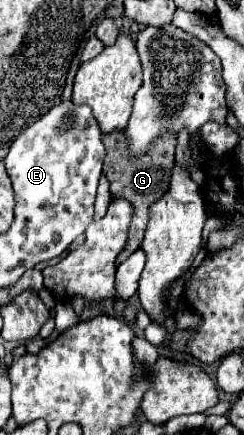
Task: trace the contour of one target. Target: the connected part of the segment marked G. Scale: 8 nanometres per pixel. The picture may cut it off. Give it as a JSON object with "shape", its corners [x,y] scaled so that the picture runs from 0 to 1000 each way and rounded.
{"shape":[[[455,301],[422,310],[422,329],[439,343],[439,361],[422,375],[422,398],[447,416],[447,434],[455,448],[480,453],[496,448],[496,457],[520,457],[545,471],[545,508],[529,522],[529,549],[512,563],[512,577],[496,577],[480,609],[504,605],[537,582],[561,577],[561,568],[578,563],[602,508],[611,508],[611,476],[619,467],[635,467],[693,430],[693,411],[701,411],[701,379],[709,379],[709,356],[717,356],[717,333],[725,333],[725,310],[652,310],[611,347],[594,356],[570,361],[537,361],[529,356],[529,338],[520,338],[520,320],[512,320],[512,301]]]}

